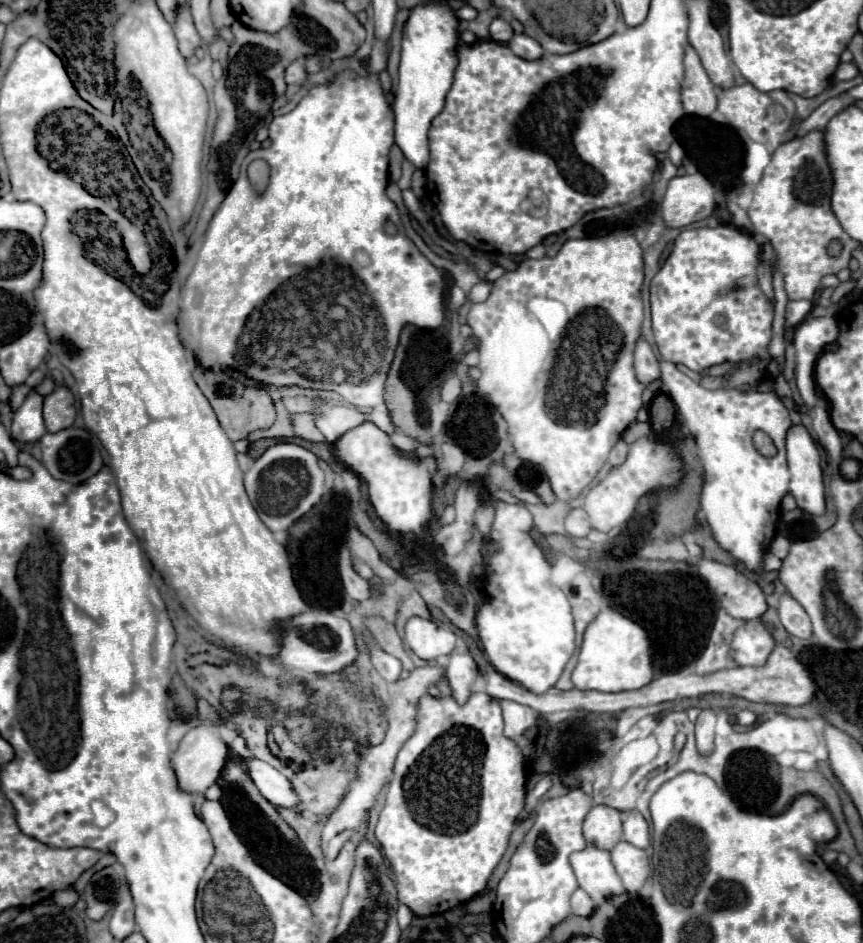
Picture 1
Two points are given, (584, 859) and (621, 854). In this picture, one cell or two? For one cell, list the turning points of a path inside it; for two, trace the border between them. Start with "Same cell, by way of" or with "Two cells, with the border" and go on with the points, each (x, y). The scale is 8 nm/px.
Two cells, with the border (610, 851), (611, 862), (615, 867), (616, 873), (621, 877), (621, 880)

